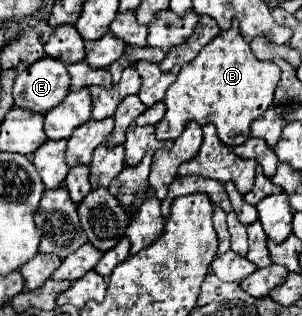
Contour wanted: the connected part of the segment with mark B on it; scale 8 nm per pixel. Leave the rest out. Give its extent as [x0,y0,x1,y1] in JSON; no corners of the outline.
[155,22,281,146]

